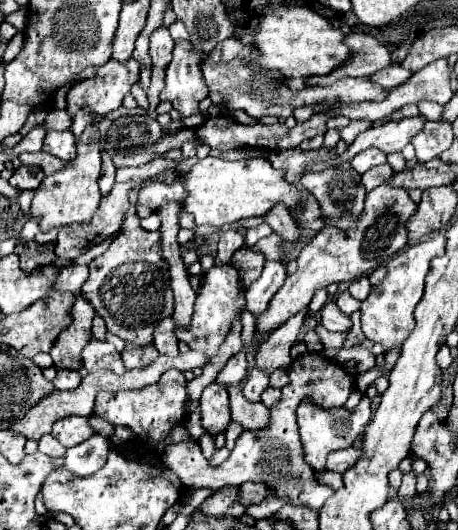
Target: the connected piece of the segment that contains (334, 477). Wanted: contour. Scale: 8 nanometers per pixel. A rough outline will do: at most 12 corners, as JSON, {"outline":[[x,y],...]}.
{"outline":[[337,472],[317,474],[323,484],[331,484],[333,490],[343,486],[343,480]]}

